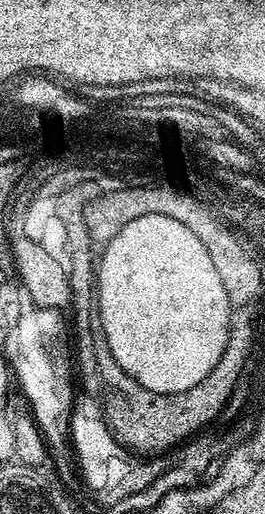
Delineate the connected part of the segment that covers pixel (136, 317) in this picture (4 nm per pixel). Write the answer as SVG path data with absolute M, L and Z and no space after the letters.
M146 214L137 220L129 222L115 238L103 245L104 257L99 257L98 271L94 296L98 301L98 317L100 320L99 331L102 333L103 343L107 344L110 354L126 370L126 374L133 376L139 384L146 386L146 390L155 392L188 392L190 386L198 386L214 366L218 366L218 358L226 350L230 321L233 319L233 309L228 302L228 295L222 286L222 278L218 278L218 270L214 270L214 262L210 262L210 254L206 254L206 246L198 242L198 238L182 222L174 222L173 218L164 217L162 214Z

